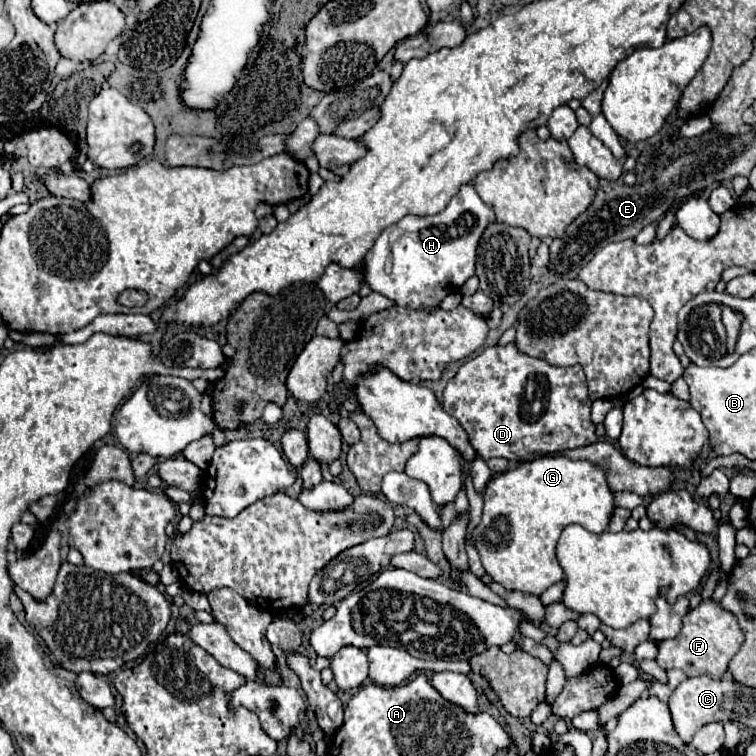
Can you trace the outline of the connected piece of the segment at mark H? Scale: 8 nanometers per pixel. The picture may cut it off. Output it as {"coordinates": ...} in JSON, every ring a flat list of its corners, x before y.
{"coordinates":[[464,185,442,213,430,217,408,215,386,227,364,257,364,279,372,291,382,293,396,305,408,309,438,307,448,293,458,291,474,275,478,241,492,221,492,207,478,197,472,185]]}

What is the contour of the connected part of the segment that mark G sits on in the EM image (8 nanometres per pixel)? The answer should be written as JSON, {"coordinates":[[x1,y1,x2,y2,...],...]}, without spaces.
{"coordinates":[[564,455,540,457,530,463,520,463,506,473,500,473,490,479,484,491,484,513,480,525,474,529,474,545,480,551,484,569,492,575,496,583,506,589,524,591,532,595,542,595,550,585,564,579,562,565,556,557,558,535,572,525,578,523,588,531,606,531,610,523,610,515,614,513,614,493,606,483,604,471,590,461,572,461]]}

